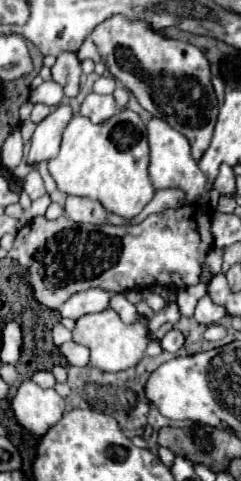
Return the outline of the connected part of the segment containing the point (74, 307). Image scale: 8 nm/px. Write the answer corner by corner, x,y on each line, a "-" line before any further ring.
86,289
86,291
80,291
80,293
72,295
60,307
60,315
62,317
70,317
70,319
78,319
78,317
88,315
88,313
104,311
104,309
110,307
110,299
112,297
114,297
114,293
106,291
106,289

